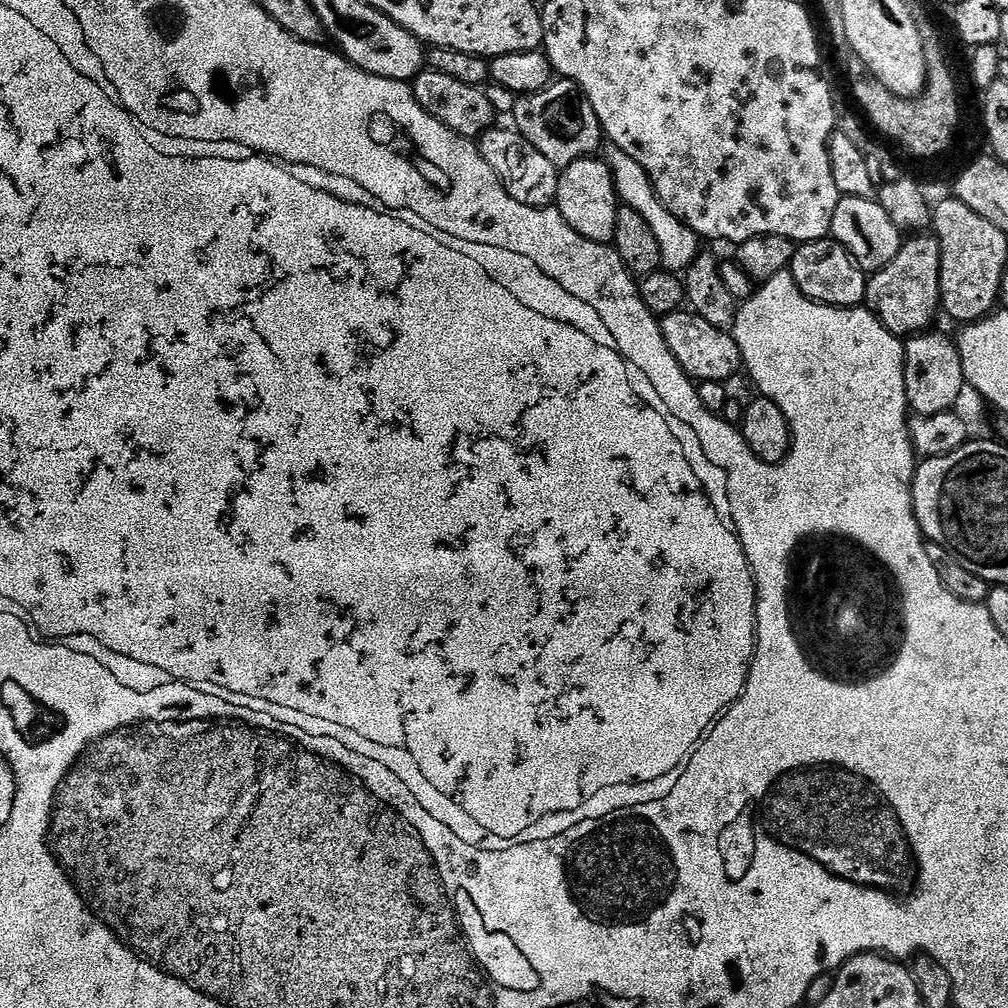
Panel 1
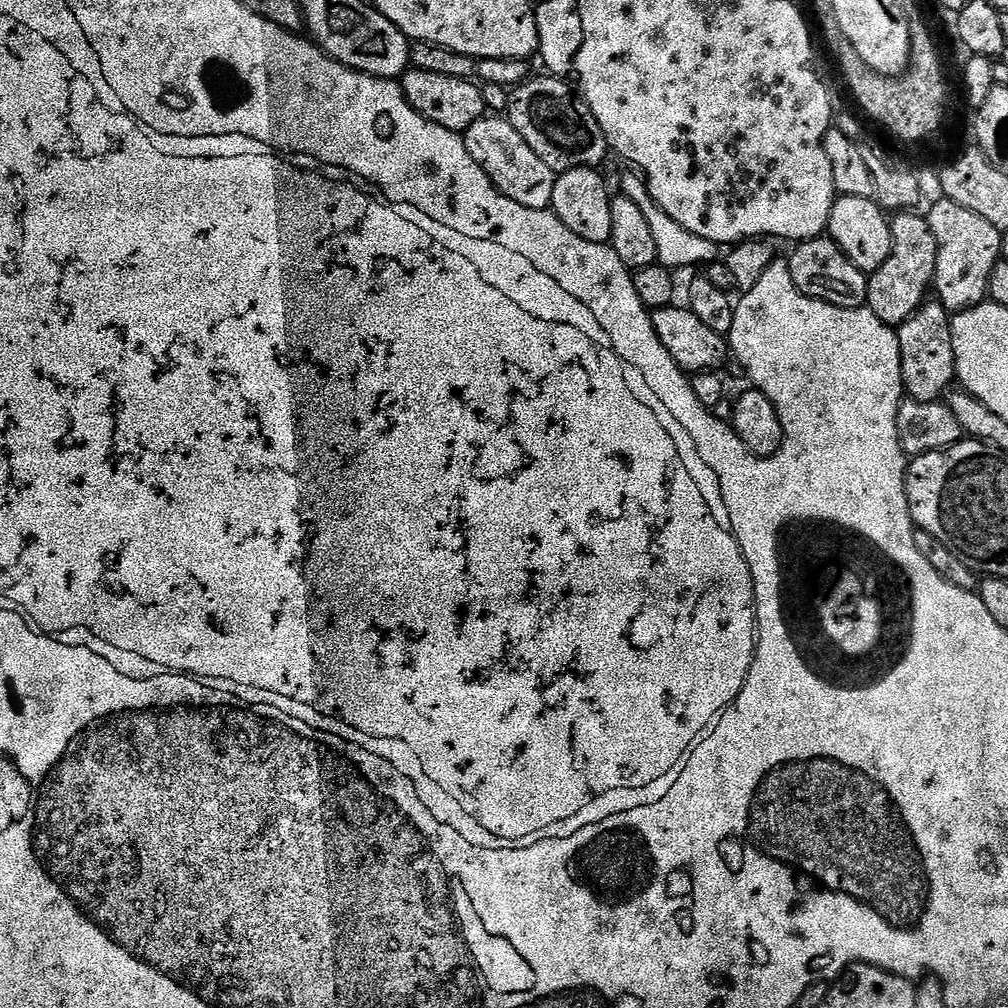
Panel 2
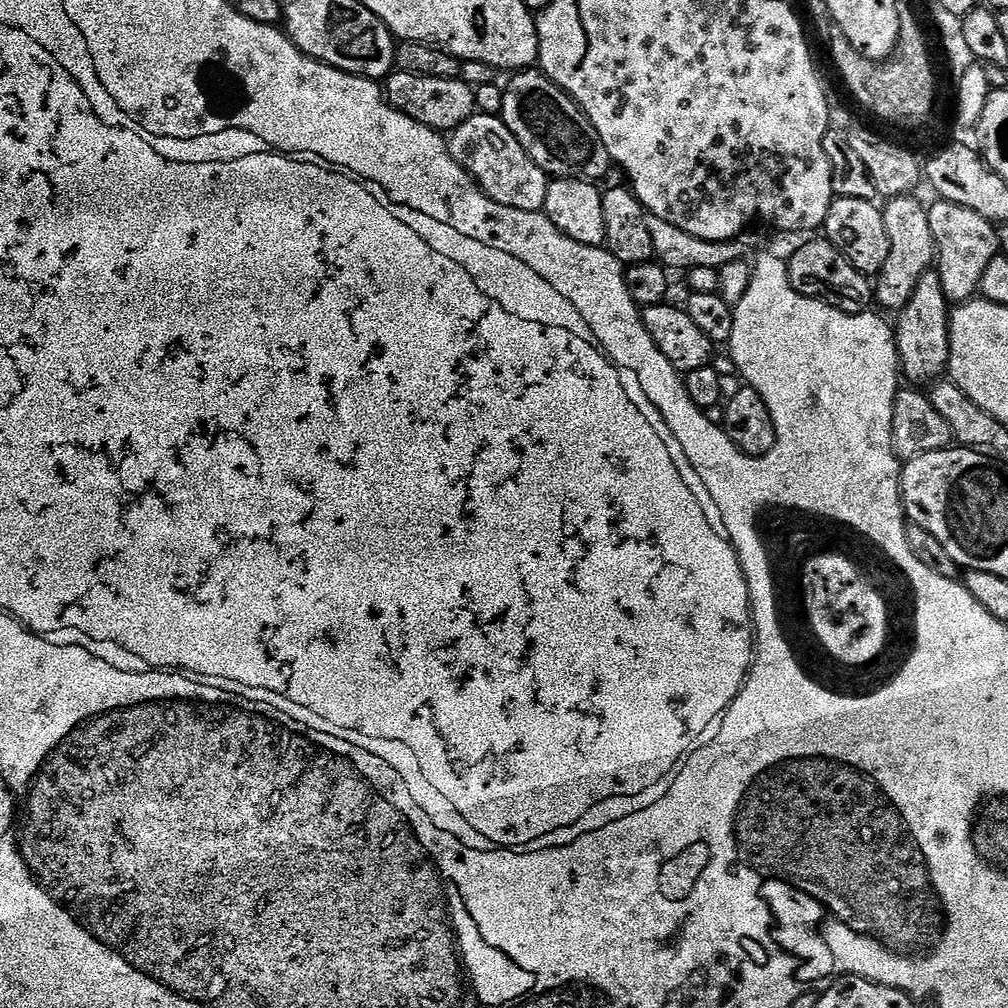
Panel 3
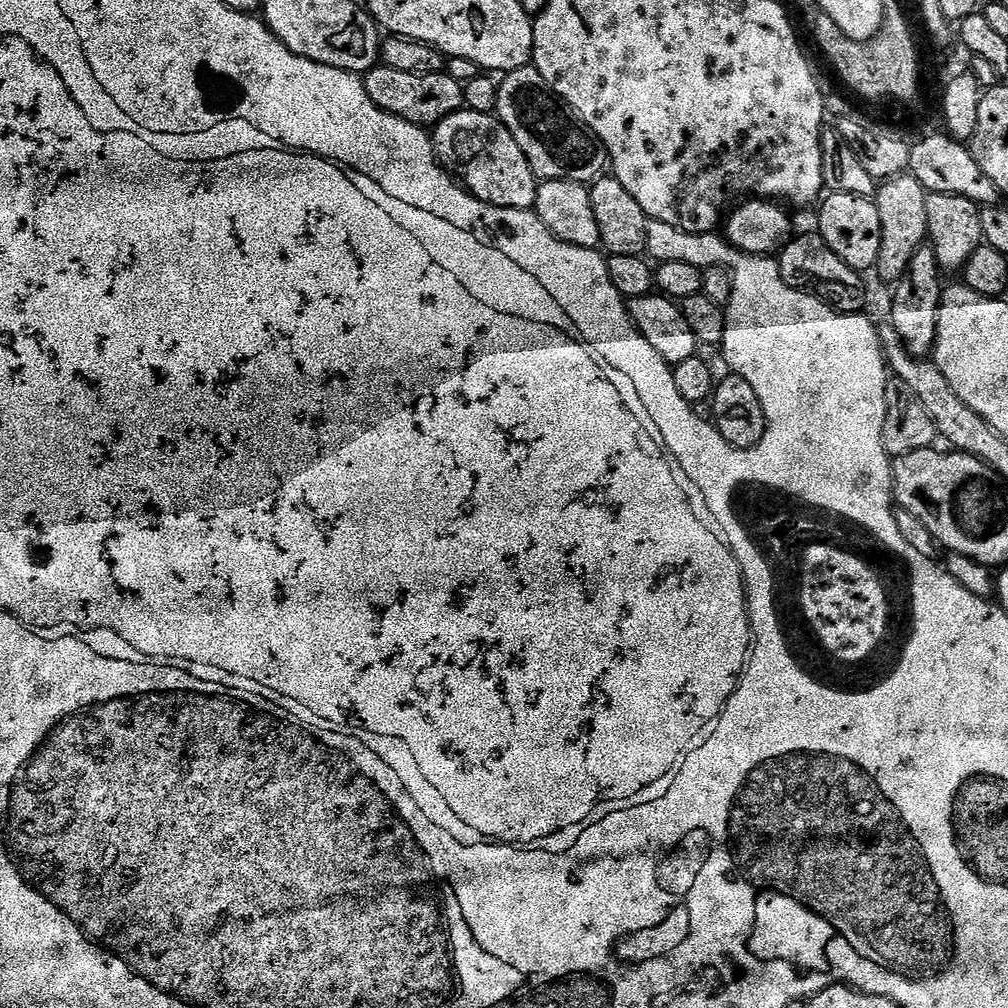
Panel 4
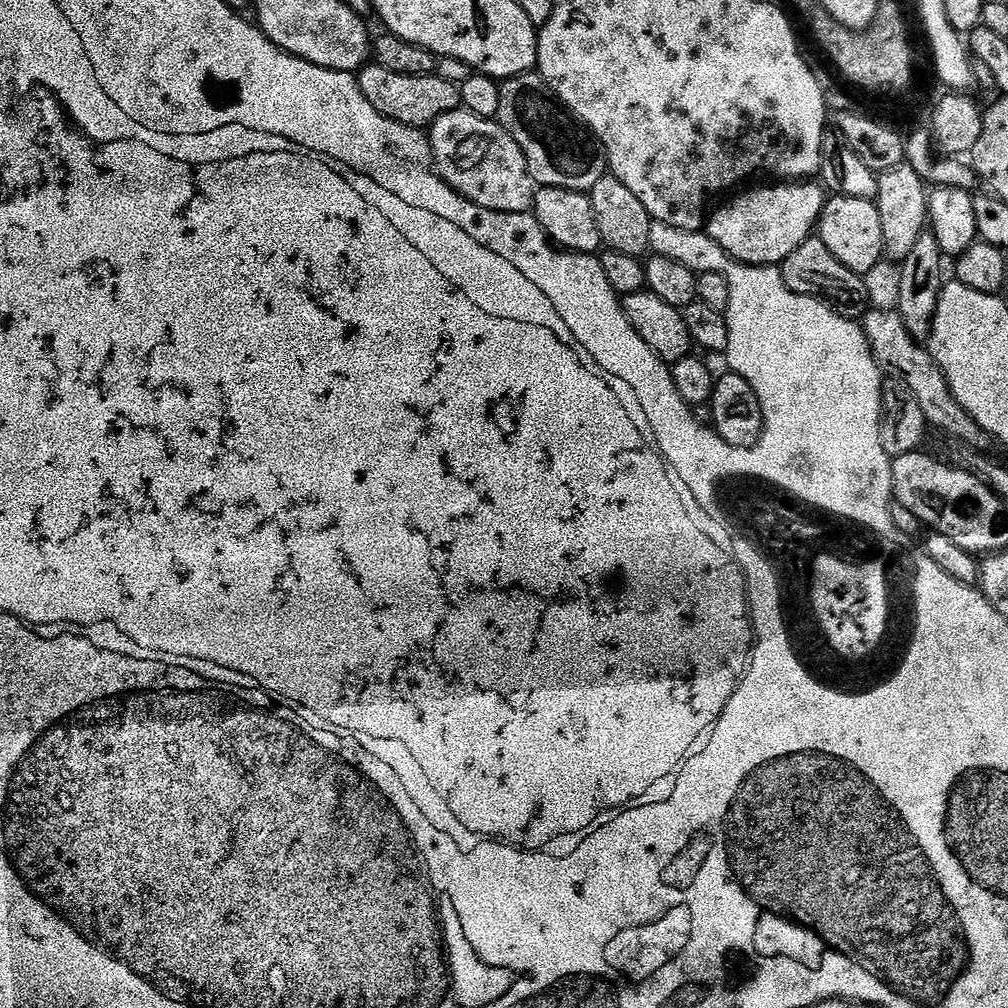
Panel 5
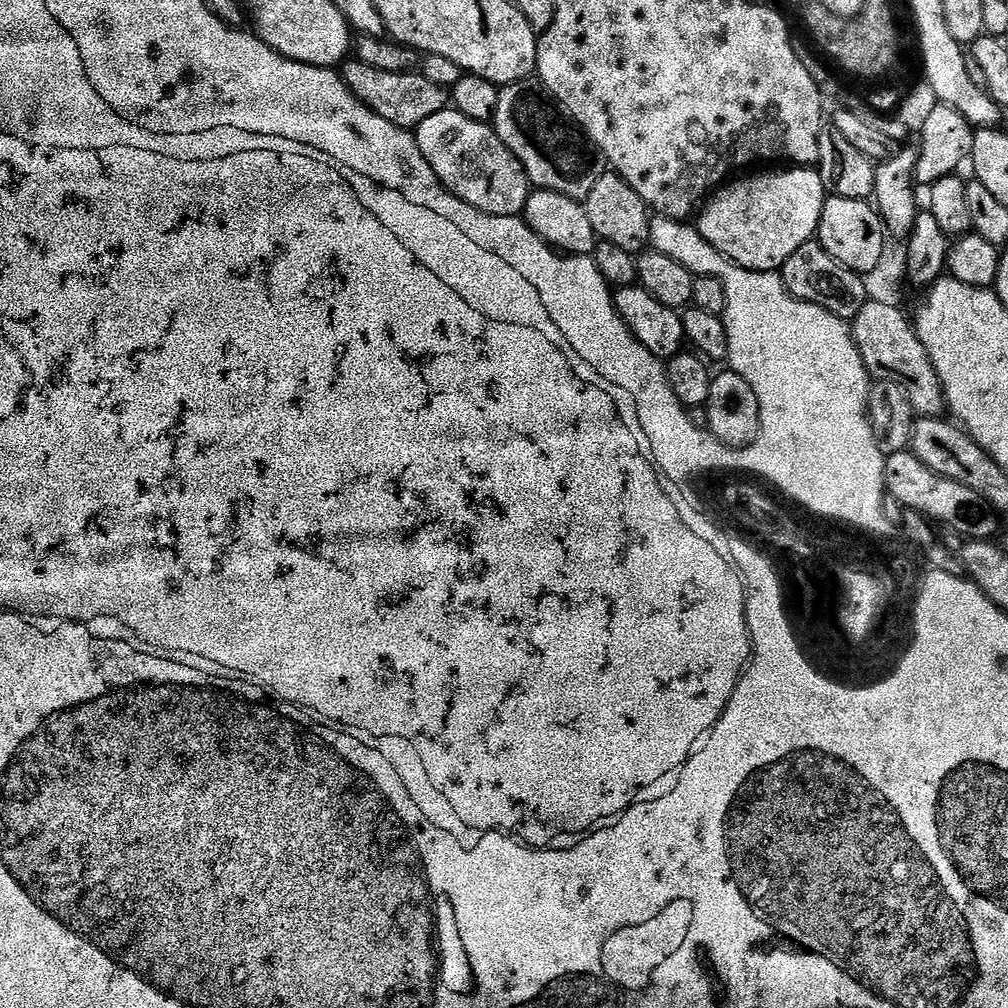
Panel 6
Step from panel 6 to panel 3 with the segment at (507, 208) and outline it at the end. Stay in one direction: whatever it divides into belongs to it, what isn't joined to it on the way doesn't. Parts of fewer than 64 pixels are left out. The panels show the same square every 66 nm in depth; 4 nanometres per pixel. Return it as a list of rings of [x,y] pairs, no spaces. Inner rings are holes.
[[[471,116],[450,134],[450,147],[456,161],[494,202],[527,212],[539,212],[543,209],[550,177],[534,163],[530,154],[526,154],[522,142],[514,138],[500,116]]]

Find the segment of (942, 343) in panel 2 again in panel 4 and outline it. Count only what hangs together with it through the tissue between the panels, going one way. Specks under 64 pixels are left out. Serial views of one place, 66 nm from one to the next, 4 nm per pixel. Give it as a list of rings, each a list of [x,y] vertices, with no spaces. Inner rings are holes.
[[[925,246],[916,252],[908,274],[899,283],[896,297],[892,300],[892,320],[890,327],[904,343],[904,349],[917,358],[928,358],[936,348],[936,339],[940,336],[940,299],[944,296],[944,288],[940,285],[942,269],[934,250]]]

